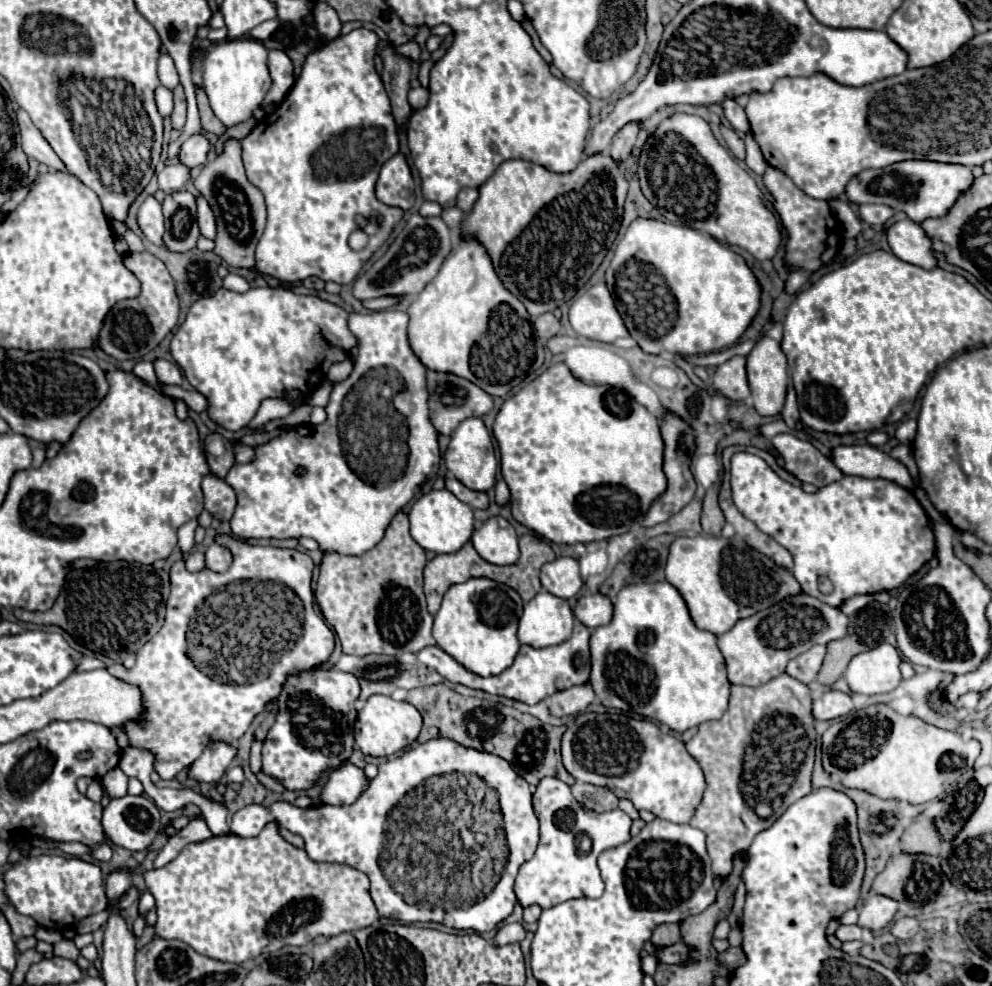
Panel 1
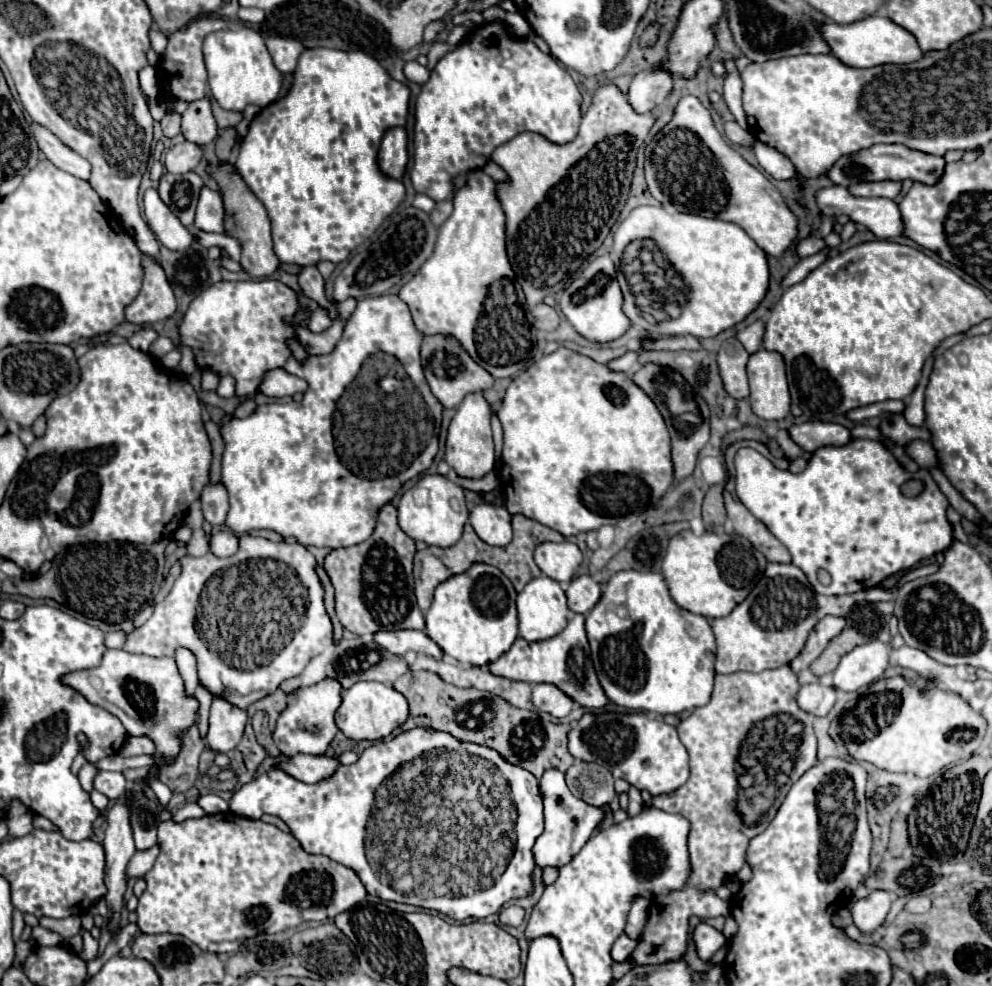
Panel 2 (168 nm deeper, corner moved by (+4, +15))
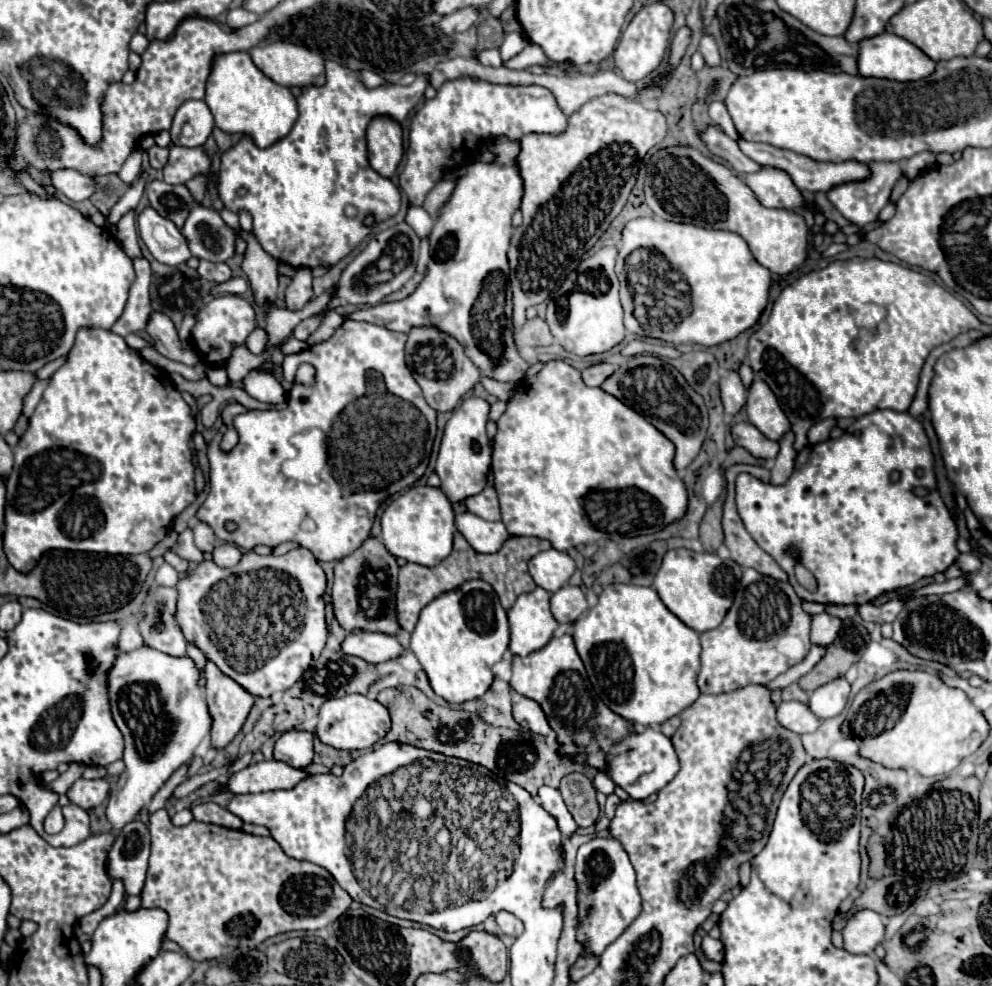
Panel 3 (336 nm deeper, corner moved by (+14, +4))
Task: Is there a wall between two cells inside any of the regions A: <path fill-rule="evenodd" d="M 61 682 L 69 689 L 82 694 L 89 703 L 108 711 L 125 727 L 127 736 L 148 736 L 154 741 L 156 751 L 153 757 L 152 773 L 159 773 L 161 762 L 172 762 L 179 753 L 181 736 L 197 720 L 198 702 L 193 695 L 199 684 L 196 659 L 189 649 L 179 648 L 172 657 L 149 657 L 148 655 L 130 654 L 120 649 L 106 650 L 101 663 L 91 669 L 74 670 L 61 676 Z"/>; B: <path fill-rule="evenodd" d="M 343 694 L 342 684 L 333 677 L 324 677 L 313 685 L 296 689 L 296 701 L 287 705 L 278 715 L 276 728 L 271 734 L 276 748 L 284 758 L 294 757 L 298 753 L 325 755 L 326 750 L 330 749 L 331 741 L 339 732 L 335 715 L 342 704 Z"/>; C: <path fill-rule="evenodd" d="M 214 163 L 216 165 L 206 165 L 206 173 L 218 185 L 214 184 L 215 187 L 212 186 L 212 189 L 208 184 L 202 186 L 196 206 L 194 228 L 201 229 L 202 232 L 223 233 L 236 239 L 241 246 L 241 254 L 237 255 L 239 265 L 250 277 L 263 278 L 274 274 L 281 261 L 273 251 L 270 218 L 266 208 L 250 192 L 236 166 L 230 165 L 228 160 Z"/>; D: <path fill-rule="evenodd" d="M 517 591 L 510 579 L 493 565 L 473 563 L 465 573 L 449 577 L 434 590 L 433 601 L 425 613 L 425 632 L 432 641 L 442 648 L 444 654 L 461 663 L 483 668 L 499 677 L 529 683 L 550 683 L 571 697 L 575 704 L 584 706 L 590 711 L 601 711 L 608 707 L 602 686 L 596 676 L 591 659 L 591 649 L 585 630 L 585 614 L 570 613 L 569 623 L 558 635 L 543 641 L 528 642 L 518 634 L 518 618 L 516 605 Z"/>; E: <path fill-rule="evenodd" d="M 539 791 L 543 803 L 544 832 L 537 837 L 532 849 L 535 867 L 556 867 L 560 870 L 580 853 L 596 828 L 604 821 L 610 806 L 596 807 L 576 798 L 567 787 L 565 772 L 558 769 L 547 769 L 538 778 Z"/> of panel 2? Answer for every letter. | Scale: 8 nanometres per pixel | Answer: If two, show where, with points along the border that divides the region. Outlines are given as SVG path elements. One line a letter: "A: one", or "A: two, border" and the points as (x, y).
A: two, border (173, 655), (177, 670), (184, 682), (184, 691), (192, 696)
B: one
C: two, border (215, 186), (221, 196), (223, 232)
D: two, border (519, 636), (506, 651), (482, 667)
E: one

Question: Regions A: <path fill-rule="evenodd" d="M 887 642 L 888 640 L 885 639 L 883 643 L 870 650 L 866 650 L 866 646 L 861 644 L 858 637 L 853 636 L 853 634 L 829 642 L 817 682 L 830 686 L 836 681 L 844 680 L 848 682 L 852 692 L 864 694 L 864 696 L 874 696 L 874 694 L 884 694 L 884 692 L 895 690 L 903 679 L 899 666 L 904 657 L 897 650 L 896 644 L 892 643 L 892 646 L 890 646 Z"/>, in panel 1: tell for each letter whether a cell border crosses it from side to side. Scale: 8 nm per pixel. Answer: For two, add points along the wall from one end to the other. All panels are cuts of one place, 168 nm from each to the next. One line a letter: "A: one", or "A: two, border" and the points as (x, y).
A: two, border (866, 650), (858, 653), (847, 664), (842, 675), (843, 679)

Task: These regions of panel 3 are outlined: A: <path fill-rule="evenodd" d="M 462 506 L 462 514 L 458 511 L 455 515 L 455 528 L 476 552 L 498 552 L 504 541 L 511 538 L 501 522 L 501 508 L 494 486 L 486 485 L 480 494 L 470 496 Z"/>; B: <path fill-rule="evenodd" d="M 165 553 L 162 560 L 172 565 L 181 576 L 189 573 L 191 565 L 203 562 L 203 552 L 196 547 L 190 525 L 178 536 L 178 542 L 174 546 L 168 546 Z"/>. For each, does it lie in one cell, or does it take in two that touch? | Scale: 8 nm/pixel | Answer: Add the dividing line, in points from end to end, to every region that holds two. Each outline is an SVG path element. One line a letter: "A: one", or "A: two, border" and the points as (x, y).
A: two, border (463, 509), (488, 520), (500, 521)
B: two, border (167, 549), (183, 557), (190, 565)

